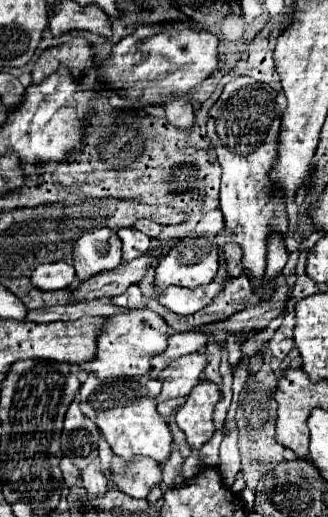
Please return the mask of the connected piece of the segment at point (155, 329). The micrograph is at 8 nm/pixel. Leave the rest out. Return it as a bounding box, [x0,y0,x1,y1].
[81,309,171,381]

